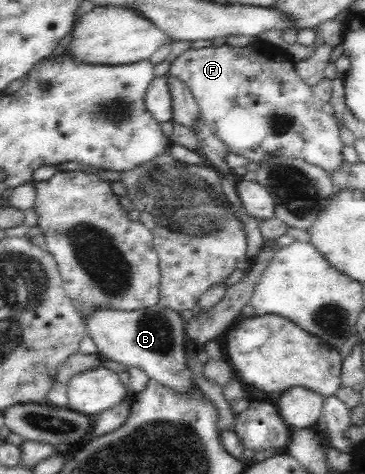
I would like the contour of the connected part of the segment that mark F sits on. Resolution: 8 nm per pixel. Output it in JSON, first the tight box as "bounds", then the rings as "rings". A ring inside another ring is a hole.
{"bounds":[167,40,345,173],"rings":[[[258,40],[246,47],[228,44],[193,49],[180,53],[169,65],[167,77],[179,78],[187,89],[191,90],[194,100],[200,107],[200,115],[211,132],[219,138],[229,151],[260,164],[263,160],[281,156],[299,158],[311,165],[317,165],[327,173],[336,172],[345,163],[342,142],[337,119],[323,112],[323,102],[313,93],[294,66],[292,58],[279,47],[273,53],[267,53],[269,45]]]}

